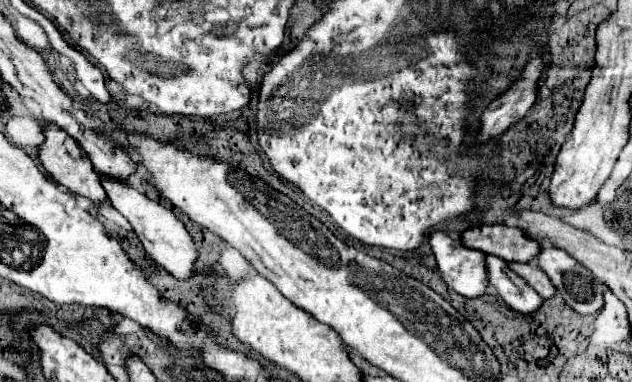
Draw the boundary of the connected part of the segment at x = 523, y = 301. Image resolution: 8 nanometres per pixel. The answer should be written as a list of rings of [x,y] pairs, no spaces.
[[[487,255],[487,273],[491,287],[511,309],[519,313],[533,313],[543,305],[545,299],[539,297],[539,293],[535,293],[531,285],[521,281],[521,277],[513,273],[503,259],[495,255]]]

